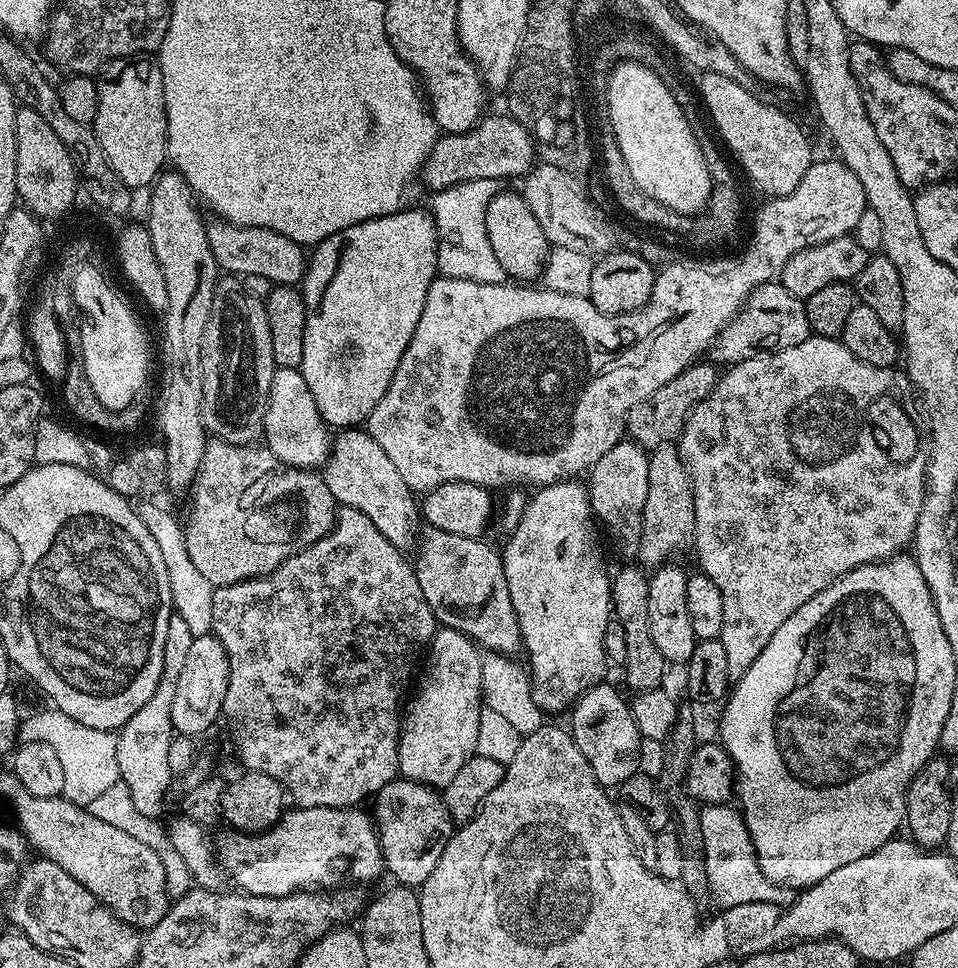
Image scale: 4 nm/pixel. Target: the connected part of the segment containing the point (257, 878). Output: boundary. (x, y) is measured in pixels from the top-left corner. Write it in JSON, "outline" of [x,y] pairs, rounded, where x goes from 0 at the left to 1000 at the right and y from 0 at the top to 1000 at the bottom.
{"outline":[[[332,833],[331,835],[314,835],[306,834],[304,837],[297,838],[293,843],[292,848],[284,855],[279,855],[276,860],[260,862],[257,860],[248,860],[245,857],[235,858],[235,864],[224,865],[223,879],[227,889],[232,898],[233,904],[238,905],[243,909],[245,916],[249,920],[260,926],[302,926],[305,921],[314,919],[355,919],[360,915],[372,915],[372,912],[377,909],[378,912],[384,913],[387,909],[392,909],[402,900],[401,883],[397,877],[397,864],[392,861],[392,853],[387,842],[380,840],[379,834],[373,833],[370,835],[341,835],[340,833]]]}

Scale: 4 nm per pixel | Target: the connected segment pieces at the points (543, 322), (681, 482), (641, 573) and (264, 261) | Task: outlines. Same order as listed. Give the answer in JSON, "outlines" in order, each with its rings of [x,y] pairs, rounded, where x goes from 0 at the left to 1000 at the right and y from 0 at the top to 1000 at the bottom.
{"outlines":[[[[853,164],[846,171],[846,176],[841,176],[837,188],[833,188],[833,192],[825,196],[825,200],[807,202],[797,209],[802,211],[794,213],[793,220],[785,231],[785,245],[773,264],[756,264],[753,269],[706,269],[703,273],[694,272],[685,282],[683,300],[676,314],[666,322],[634,326],[619,316],[613,306],[575,302],[567,295],[548,295],[543,291],[508,293],[491,291],[486,287],[456,284],[455,290],[445,304],[445,316],[441,316],[441,329],[436,329],[432,349],[428,349],[428,357],[424,357],[424,366],[420,366],[420,374],[415,374],[415,382],[411,382],[411,390],[407,390],[407,399],[403,399],[403,407],[399,407],[395,419],[390,419],[384,430],[382,445],[390,452],[390,457],[395,457],[395,461],[399,461],[407,477],[411,477],[415,490],[420,490],[420,498],[424,498],[424,502],[434,510],[448,508],[466,498],[495,498],[504,504],[518,506],[521,500],[567,502],[613,489],[614,485],[620,481],[620,477],[624,477],[624,473],[628,473],[628,469],[637,465],[637,461],[652,454],[658,424],[662,424],[662,419],[666,419],[670,411],[678,411],[683,403],[695,399],[695,395],[712,386],[712,382],[728,375],[733,365],[739,362],[748,345],[763,333],[766,324],[792,293],[803,292],[807,287],[813,286],[816,275],[820,275],[823,268],[833,262],[833,258],[892,241],[896,227],[906,214],[904,200],[900,196],[900,188],[896,188],[896,180],[891,180],[891,176],[884,174],[876,164],[867,164]]],[[[691,459],[688,463],[680,464],[676,485],[678,494],[674,502],[674,523],[670,527],[666,579],[673,588],[684,589],[700,575],[697,574],[700,570],[710,570],[717,562],[719,565],[723,561],[727,552],[724,510],[718,487],[714,483],[714,475],[710,472],[709,462]]],[[[651,587],[647,592],[638,596],[639,624],[641,638],[653,654],[653,684],[649,688],[651,702],[660,710],[661,716],[677,715],[681,711],[690,710],[689,701],[693,698],[695,684],[691,676],[687,676],[687,667],[683,667],[683,659],[678,659],[676,650],[676,595],[673,588]]],[[[222,226],[216,232],[219,258],[231,282],[252,287],[257,284],[272,284],[286,295],[309,295],[316,290],[319,276],[319,260],[310,249],[299,246],[281,236],[255,236],[238,227]]]]}

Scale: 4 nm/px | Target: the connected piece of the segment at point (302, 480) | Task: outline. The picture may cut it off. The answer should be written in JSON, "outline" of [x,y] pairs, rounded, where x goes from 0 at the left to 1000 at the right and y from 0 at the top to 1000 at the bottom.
{"outline":[[[218,454],[216,461],[213,462],[211,477],[205,487],[205,497],[198,501],[199,508],[200,522],[196,525],[196,541],[194,537],[191,542],[194,568],[197,569],[198,580],[203,581],[208,592],[225,607],[231,607],[237,603],[247,603],[254,599],[268,599],[271,595],[281,595],[290,584],[299,581],[299,576],[311,572],[316,566],[322,566],[328,560],[335,558],[337,554],[341,554],[351,540],[353,522],[333,487],[306,483],[288,473],[279,462],[267,459],[241,459],[235,455]]]}

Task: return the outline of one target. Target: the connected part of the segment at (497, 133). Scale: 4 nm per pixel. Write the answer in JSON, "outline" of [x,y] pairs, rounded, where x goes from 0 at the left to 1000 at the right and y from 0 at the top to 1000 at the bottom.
{"outline":[[[506,119],[496,132],[485,136],[469,136],[460,139],[448,155],[441,173],[441,190],[452,199],[492,186],[520,186],[529,188],[540,182],[546,184],[555,177],[561,164],[555,139],[535,124],[533,119]]]}

